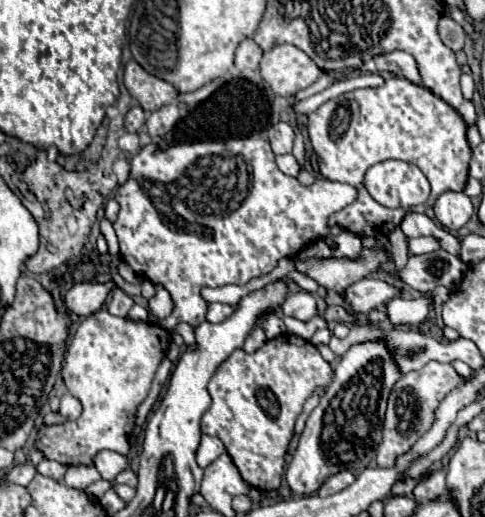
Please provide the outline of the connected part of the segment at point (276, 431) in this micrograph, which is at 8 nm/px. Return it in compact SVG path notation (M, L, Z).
M285 333L267 341L253 355L247 355L241 349L237 349L221 363L221 367L215 371L215 375L209 381L209 393L213 403L201 419L201 431L205 435L215 435L223 441L239 473L253 487L261 491L279 489L283 471L285 471L285 453L293 437L295 419L303 411L303 403L307 401L307 397L311 397L315 389L327 387L331 383L331 375L333 375L333 369L321 357L317 347L291 333Z

